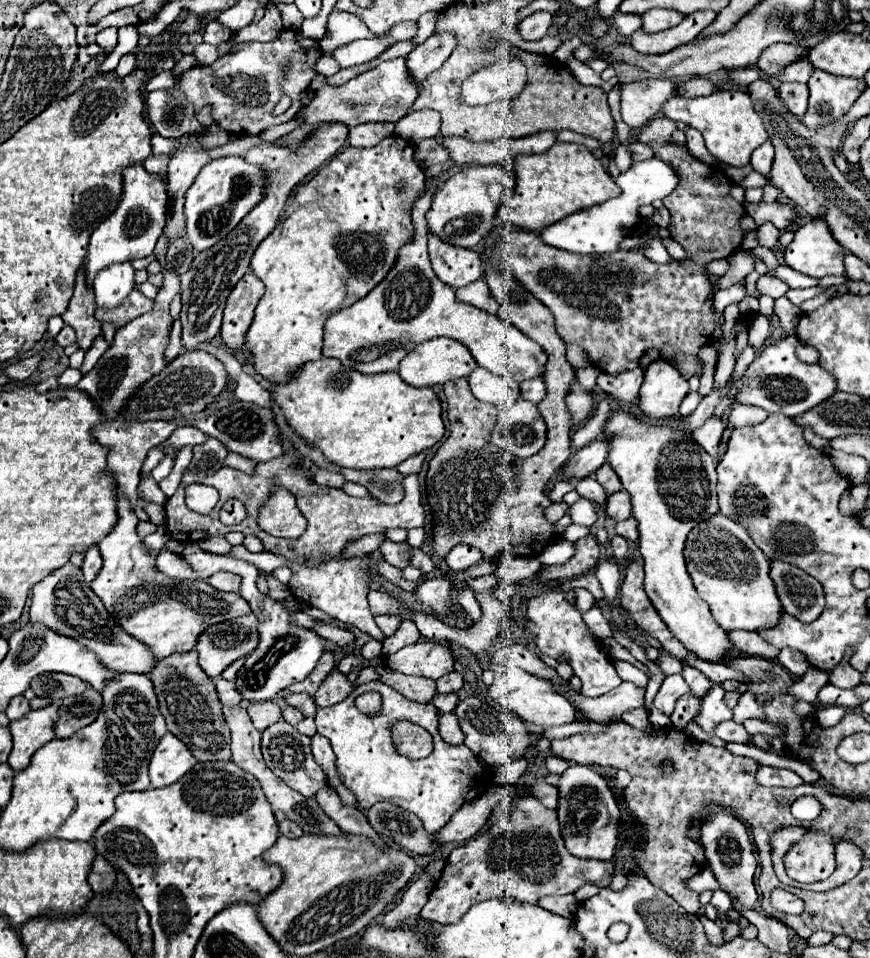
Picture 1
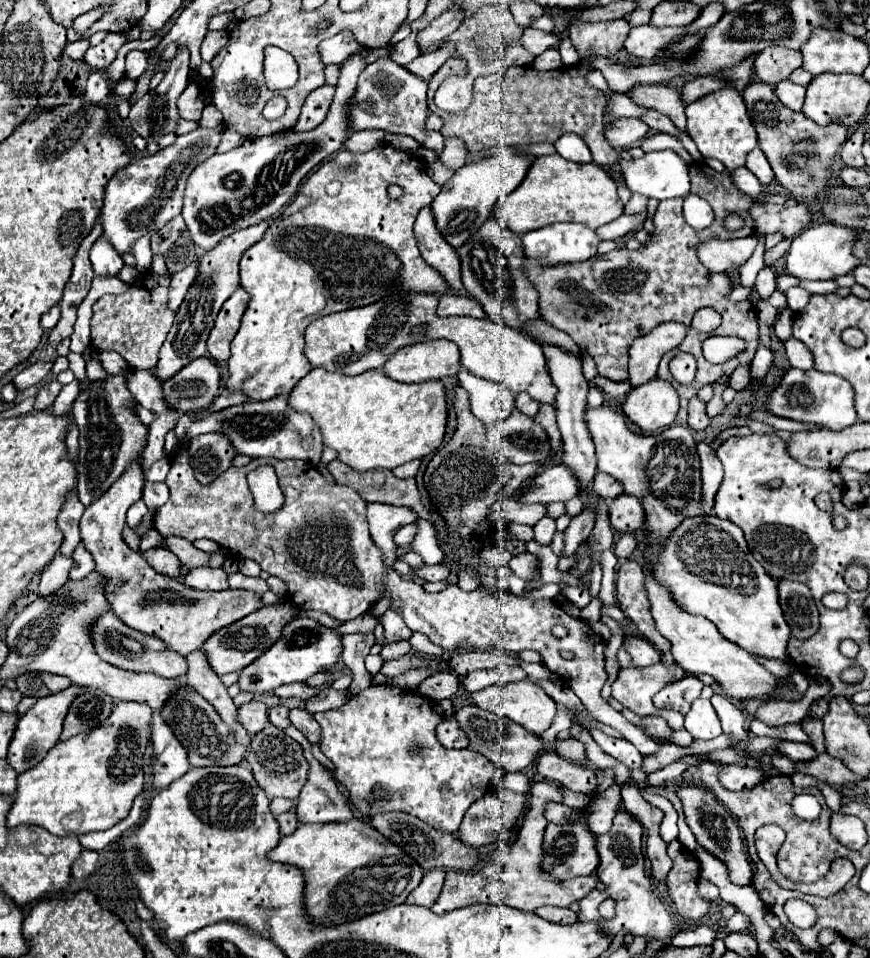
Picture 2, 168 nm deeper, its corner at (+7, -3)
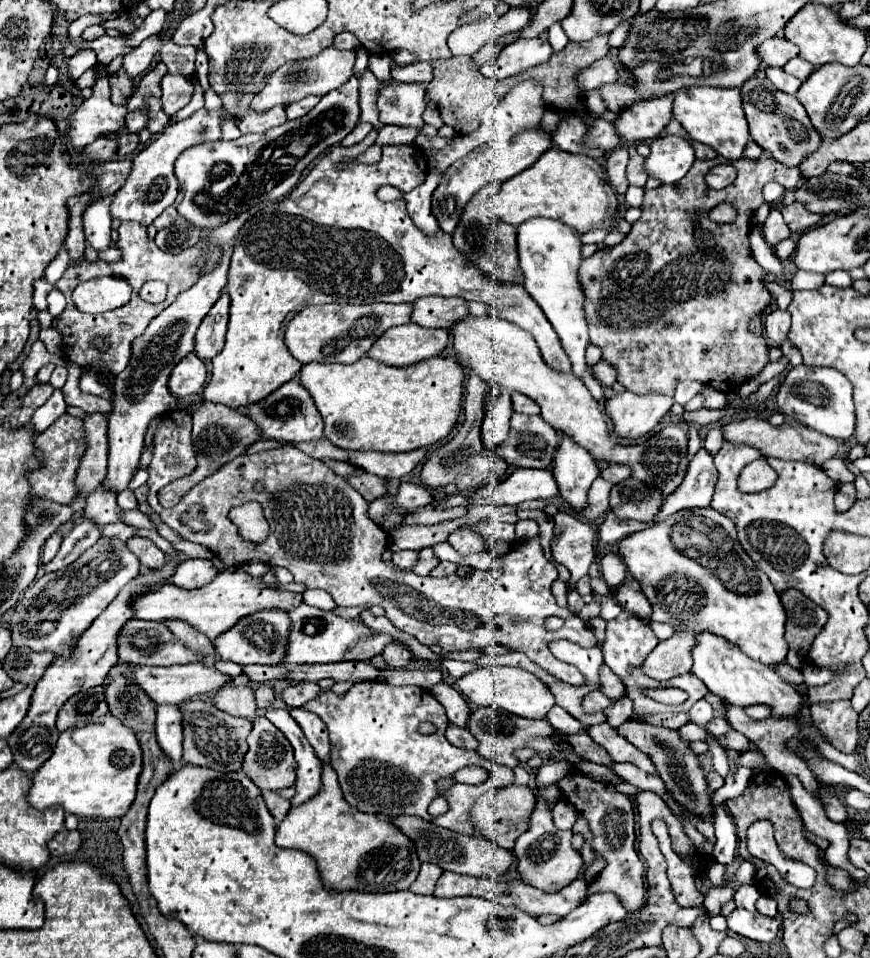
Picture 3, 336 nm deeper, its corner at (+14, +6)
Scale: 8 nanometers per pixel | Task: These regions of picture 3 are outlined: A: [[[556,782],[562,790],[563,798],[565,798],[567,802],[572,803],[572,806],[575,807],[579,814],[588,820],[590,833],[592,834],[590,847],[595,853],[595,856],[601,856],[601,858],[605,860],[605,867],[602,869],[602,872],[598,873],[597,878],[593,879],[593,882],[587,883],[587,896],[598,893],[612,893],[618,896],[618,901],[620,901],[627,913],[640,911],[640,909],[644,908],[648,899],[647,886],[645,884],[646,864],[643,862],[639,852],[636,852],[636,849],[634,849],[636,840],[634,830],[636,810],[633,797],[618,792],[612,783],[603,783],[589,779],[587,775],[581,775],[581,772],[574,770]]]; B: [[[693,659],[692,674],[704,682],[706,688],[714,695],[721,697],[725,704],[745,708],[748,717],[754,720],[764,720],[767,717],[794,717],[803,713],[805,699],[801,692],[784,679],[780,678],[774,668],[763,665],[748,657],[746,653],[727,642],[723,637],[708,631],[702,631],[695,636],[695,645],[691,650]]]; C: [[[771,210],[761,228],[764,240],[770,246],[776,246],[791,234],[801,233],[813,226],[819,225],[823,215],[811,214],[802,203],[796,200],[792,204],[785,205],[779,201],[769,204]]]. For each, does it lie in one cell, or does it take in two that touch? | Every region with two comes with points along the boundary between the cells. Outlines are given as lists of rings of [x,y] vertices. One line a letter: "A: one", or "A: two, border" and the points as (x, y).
A: one
B: two, border (746, 708), (749, 704), (766, 704), (771, 710), (771, 715)
C: two, border (771, 208), (777, 208), (781, 212), (783, 220), (791, 233)

